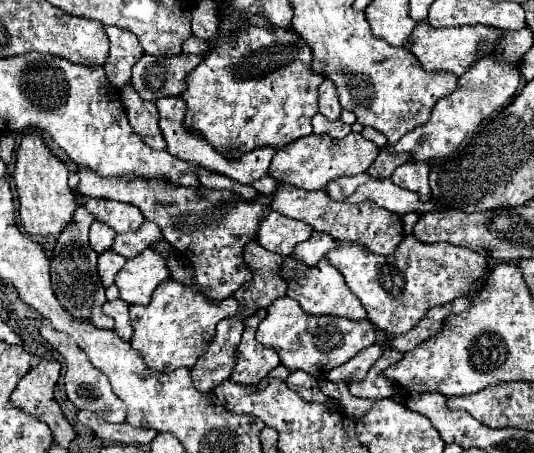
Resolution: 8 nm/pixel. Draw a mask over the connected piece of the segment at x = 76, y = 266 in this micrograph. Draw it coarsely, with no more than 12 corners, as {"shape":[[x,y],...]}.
{"shape":[[80,205],[51,256],[63,308],[101,330],[105,286],[89,246],[94,216]]}

